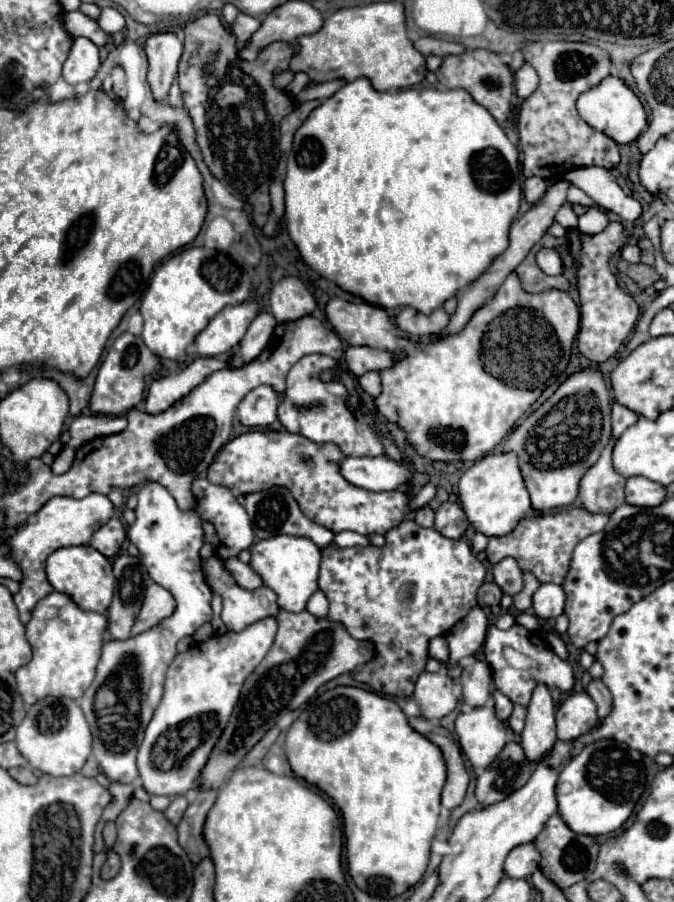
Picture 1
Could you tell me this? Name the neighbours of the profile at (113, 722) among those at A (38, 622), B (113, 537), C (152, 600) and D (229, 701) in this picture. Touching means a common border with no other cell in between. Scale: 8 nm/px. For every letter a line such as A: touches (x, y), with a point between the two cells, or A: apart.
A: touches (96, 665)
B: touches (125, 534)
C: touches (167, 616)
D: touches (162, 691)

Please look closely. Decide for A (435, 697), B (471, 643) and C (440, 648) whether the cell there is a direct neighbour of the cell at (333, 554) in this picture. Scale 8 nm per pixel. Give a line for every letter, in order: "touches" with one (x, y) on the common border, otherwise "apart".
A: touches (416, 682)
B: touches (460, 619)
C: touches (430, 641)

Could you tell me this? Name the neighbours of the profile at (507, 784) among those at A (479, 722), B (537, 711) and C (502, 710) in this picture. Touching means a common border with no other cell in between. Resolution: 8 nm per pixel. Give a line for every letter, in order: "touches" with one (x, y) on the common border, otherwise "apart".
A: touches (496, 757)
B: touches (524, 755)
C: apart

